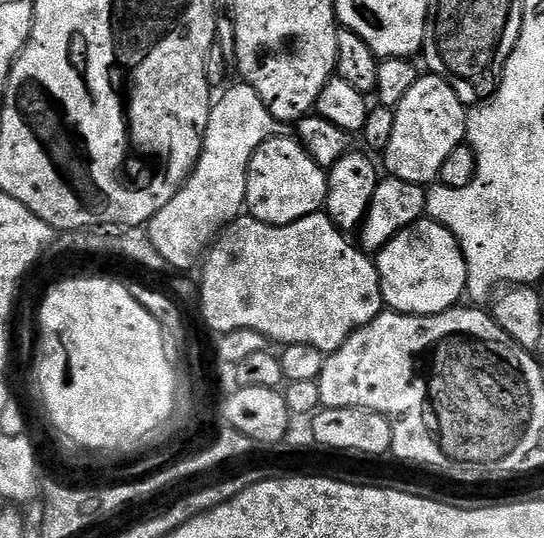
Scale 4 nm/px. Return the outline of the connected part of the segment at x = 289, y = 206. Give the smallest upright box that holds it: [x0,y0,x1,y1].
[245,135,327,226]

